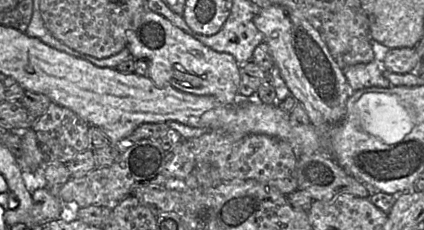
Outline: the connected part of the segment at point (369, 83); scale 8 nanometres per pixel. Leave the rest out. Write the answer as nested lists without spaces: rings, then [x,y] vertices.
[[[371,40],[371,46],[375,61],[343,67],[346,81],[353,91],[369,87],[388,88],[391,86],[380,68],[380,64],[383,64],[384,56],[389,49],[374,40]]]

